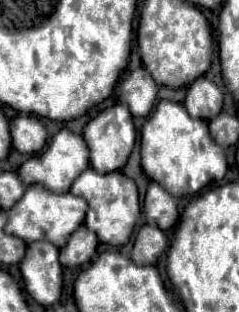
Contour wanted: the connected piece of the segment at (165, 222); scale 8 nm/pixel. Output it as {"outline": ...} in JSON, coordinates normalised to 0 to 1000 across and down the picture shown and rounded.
{"outline":[[[623,587],[607,644],[598,644],[598,689],[615,708],[640,708],[665,734],[715,734],[749,702],[749,663],[724,625],[707,625],[674,593]]]}

